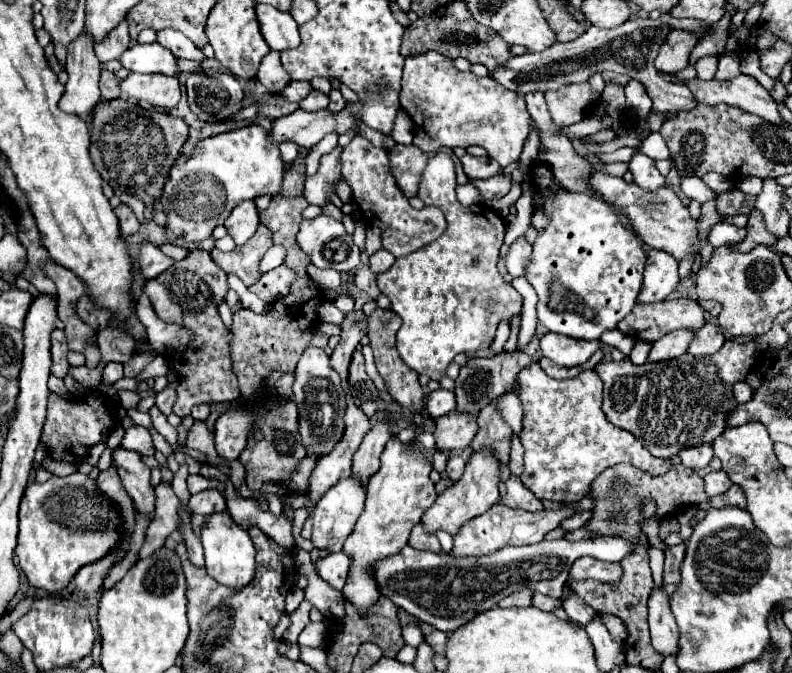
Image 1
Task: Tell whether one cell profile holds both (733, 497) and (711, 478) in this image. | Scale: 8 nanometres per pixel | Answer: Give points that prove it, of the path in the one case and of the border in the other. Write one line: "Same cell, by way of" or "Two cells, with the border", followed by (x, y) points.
Two cells, with the border (709, 498), (713, 498), (714, 496), (724, 494), (724, 492), (727, 492), (733, 486), (733, 483)

